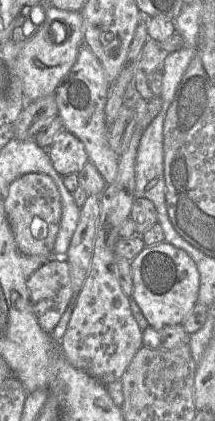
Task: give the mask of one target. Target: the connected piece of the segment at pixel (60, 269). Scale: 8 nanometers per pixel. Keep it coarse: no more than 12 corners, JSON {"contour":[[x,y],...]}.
{"contour":[[52,256],[27,280],[52,334],[74,300],[69,265]]}

